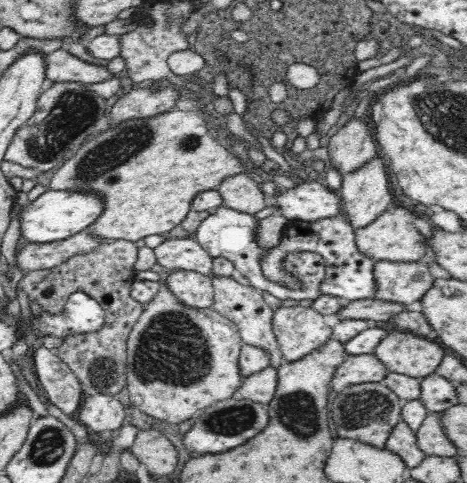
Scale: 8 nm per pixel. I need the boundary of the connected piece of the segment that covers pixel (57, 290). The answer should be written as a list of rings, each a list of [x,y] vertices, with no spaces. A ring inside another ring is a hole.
[[[130,240],[105,241],[92,253],[75,255],[69,261],[57,267],[25,271],[18,284],[31,299],[39,303],[40,308],[50,312],[61,311],[71,293],[80,290],[92,296],[105,311],[105,323],[96,333],[70,335],[63,346],[54,351],[60,359],[76,374],[83,390],[90,395],[115,395],[127,387],[127,341],[139,320],[145,305],[132,296],[130,286],[133,282],[138,247]]]

